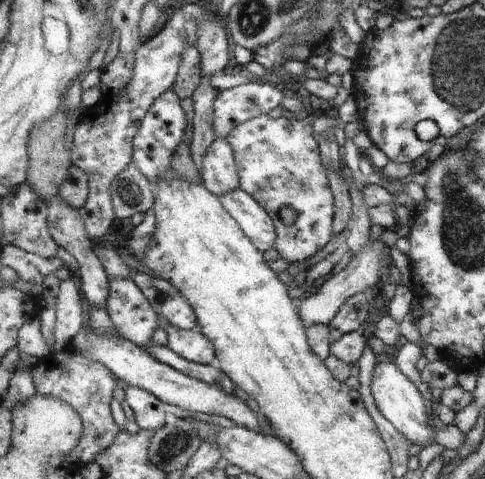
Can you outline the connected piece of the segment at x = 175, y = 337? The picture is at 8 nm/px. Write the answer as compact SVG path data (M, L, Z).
M161 319L161 329L163 329L169 340L169 346L177 355L182 358L200 363L203 365L212 365L220 368L221 362L217 358L217 352L214 343L201 334L199 330L178 330L177 327L171 327L165 320Z

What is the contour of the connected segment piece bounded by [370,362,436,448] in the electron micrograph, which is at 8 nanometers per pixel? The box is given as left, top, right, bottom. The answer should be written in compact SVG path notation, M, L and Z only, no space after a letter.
M391 362L378 364L374 369L370 390L379 411L397 428L399 433L407 438L410 444L420 444L422 448L431 444L427 442L431 440L433 429L436 428L432 422L429 423L429 419L432 417L427 414L425 398L419 392L419 388L398 368L397 364L391 364Z

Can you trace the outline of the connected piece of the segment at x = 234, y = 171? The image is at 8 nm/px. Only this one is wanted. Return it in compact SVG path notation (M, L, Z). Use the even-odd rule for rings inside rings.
M217 138L204 160L204 184L213 195L221 197L240 188L241 182L234 148L226 139Z

